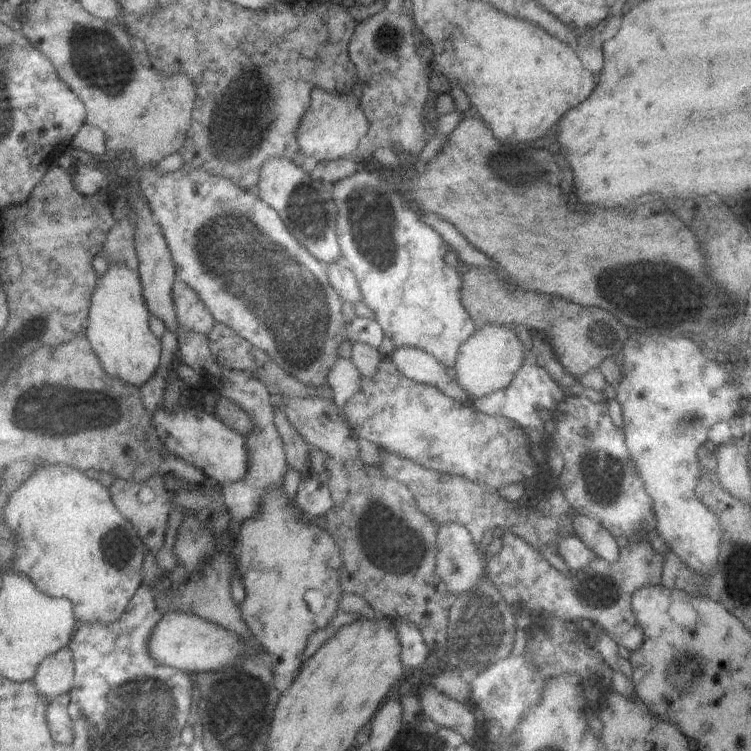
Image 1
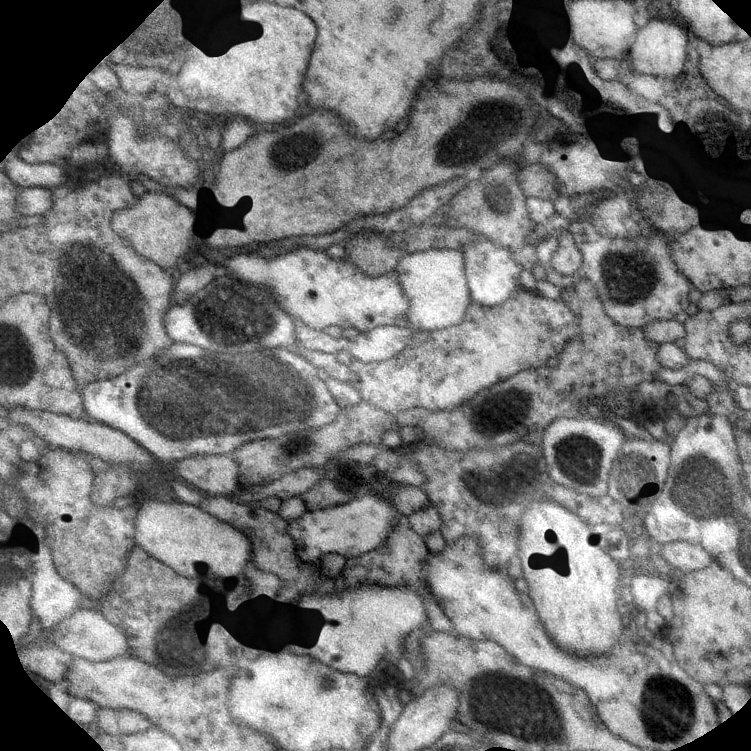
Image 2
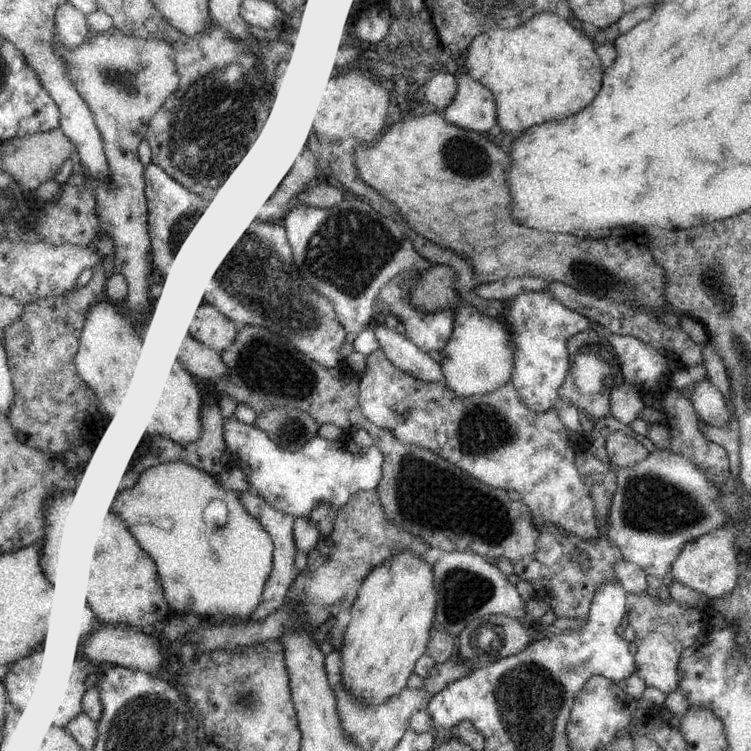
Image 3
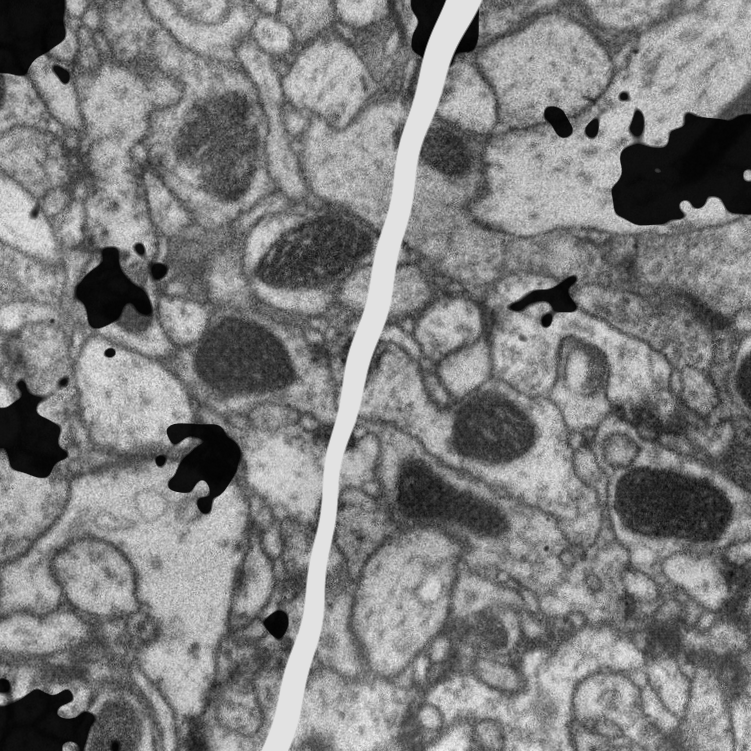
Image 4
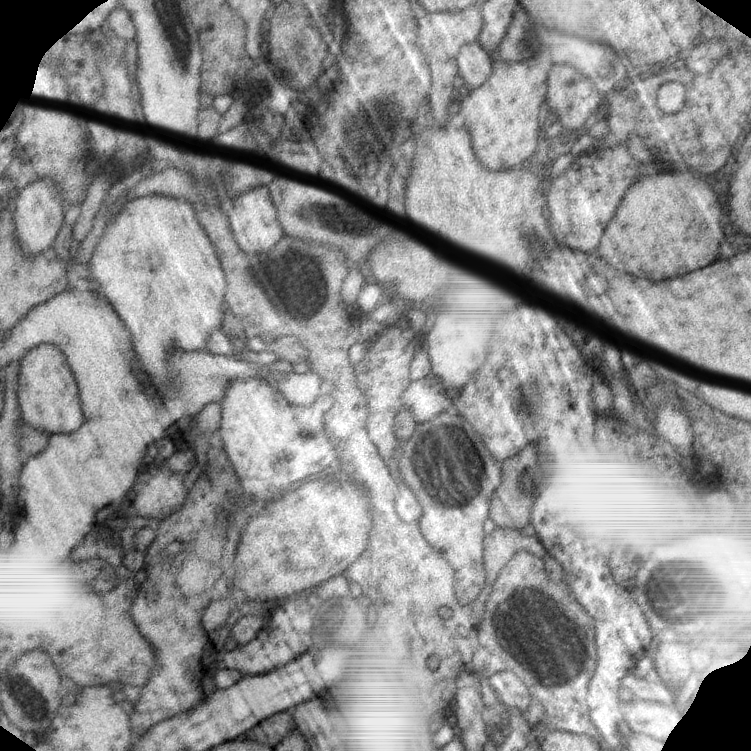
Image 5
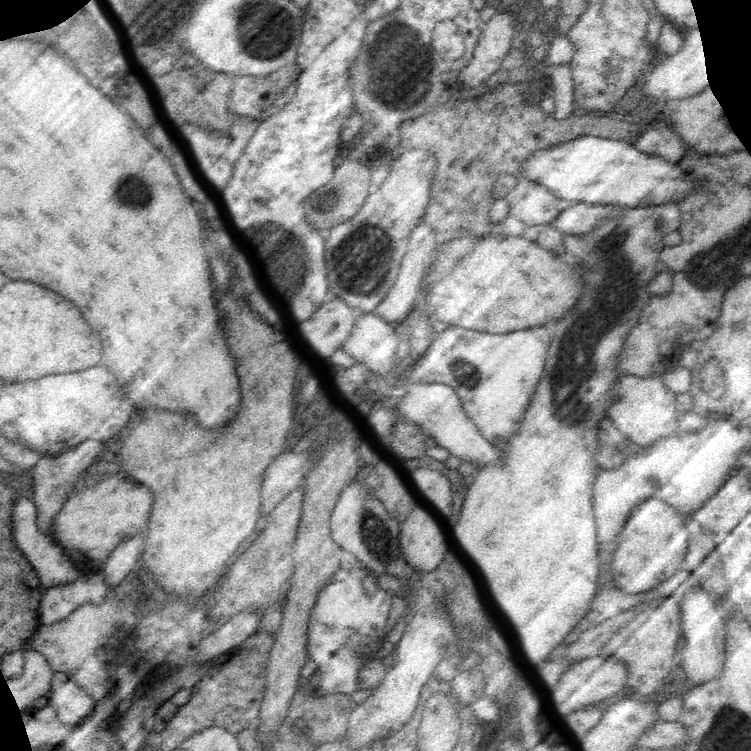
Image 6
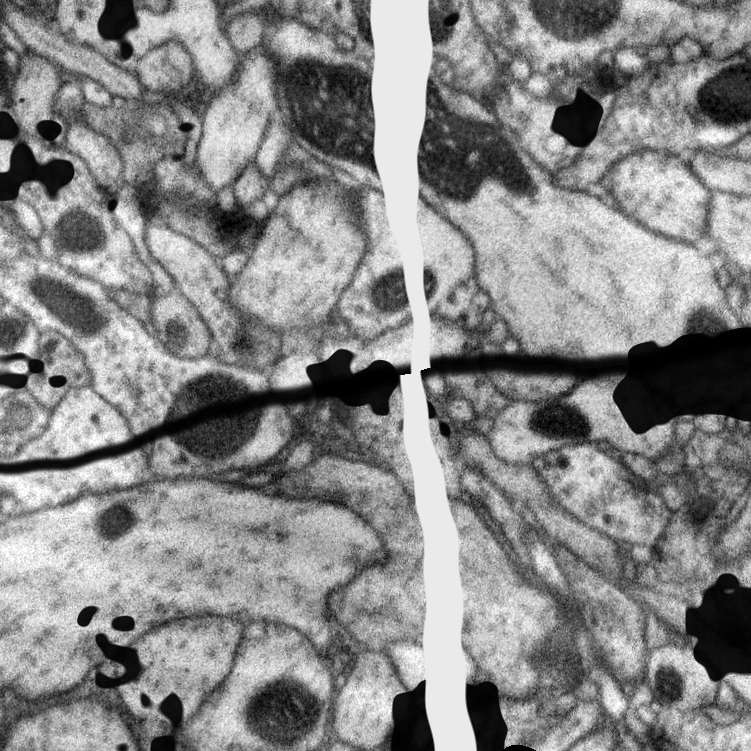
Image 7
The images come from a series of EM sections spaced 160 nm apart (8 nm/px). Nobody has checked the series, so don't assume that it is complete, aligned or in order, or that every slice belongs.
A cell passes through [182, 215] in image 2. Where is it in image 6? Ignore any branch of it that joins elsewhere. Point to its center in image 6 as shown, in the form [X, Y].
[96, 519]

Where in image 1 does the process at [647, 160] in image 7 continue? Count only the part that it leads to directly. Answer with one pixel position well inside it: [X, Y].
[72, 540]

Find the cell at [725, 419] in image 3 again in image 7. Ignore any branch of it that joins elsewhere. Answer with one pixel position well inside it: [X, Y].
[61, 366]

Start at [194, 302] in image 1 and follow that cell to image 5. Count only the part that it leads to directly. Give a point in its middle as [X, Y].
[256, 224]

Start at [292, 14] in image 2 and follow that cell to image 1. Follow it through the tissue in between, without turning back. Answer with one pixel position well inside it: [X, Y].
[520, 80]

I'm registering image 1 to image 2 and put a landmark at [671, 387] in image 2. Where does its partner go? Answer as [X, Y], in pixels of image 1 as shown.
[569, 599]

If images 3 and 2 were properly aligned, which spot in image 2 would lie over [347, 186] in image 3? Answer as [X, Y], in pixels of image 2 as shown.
[201, 274]

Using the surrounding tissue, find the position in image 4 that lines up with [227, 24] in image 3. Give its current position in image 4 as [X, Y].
[242, 31]

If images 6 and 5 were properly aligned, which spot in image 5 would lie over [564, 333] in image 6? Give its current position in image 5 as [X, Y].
[245, 521]

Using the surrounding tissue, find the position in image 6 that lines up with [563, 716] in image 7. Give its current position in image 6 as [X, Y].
[124, 666]

